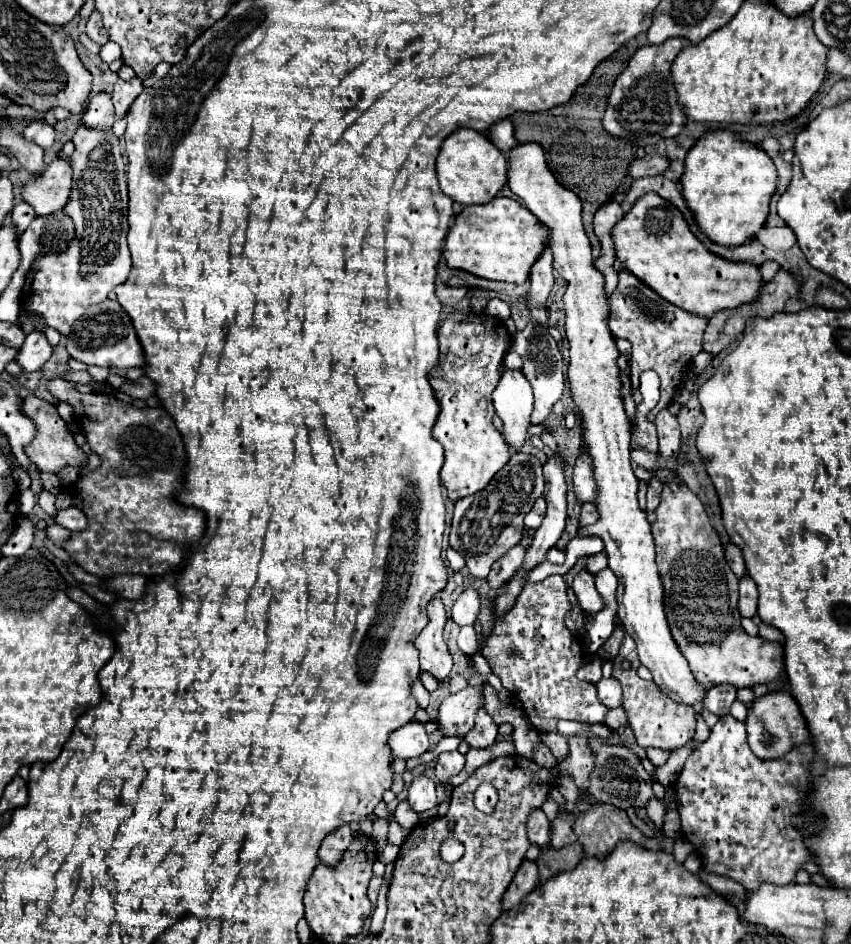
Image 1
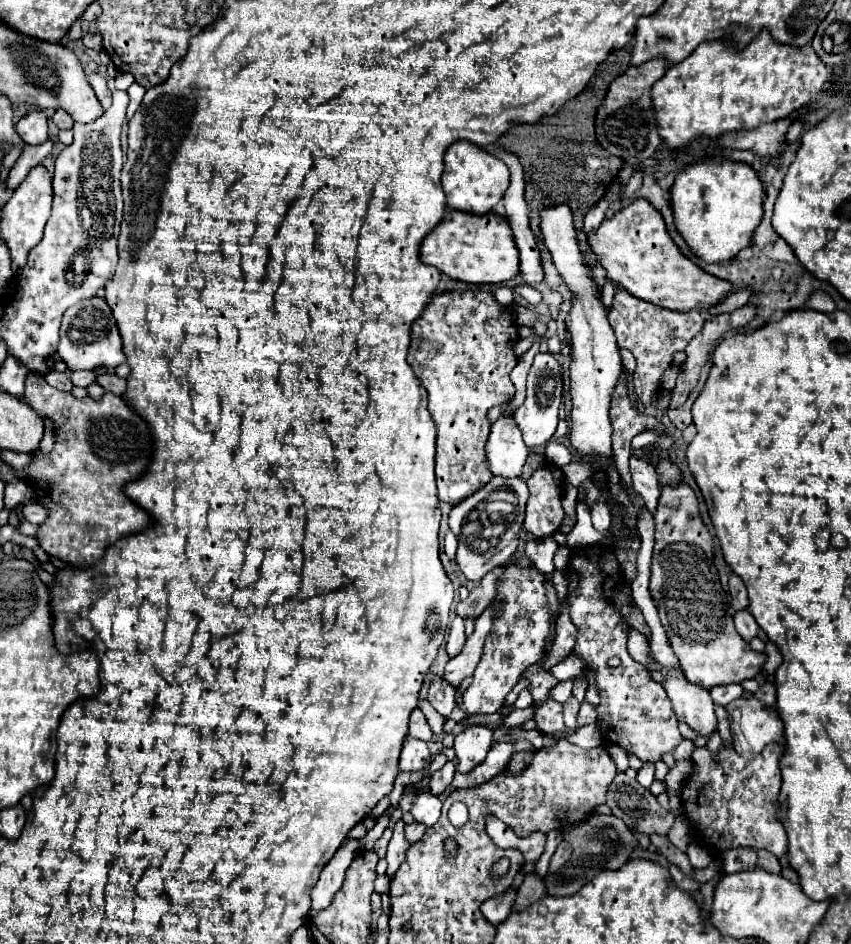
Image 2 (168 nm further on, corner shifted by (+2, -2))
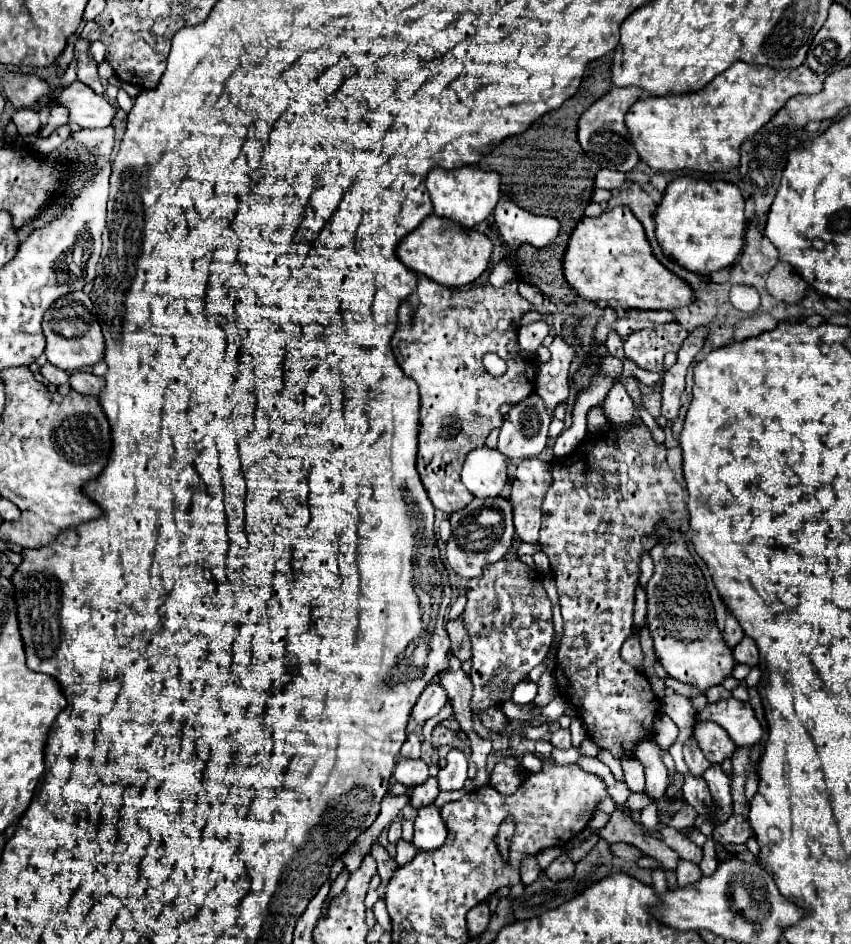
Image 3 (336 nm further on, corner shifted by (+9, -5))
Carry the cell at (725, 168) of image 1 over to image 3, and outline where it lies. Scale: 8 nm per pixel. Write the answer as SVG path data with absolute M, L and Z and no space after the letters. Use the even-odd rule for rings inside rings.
M690 176L674 178L656 208L656 240L664 252L682 268L708 276L736 262L744 246L744 198L740 190L724 180L698 180Z

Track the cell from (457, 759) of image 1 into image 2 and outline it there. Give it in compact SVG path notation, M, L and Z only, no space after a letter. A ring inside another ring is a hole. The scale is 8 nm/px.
M447 761L439 771L435 771L433 775L431 775L431 783L429 783L429 791L433 793L433 795L439 795L439 793L443 793L449 785L451 785L451 781L453 781L453 775L455 775L455 765L453 765L453 761Z

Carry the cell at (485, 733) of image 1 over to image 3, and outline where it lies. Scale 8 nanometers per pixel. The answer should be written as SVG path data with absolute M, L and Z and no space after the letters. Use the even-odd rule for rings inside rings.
M450 750L446 758L446 768L438 772L438 790L440 792L450 792L450 790L462 790L466 782L466 770L468 770L468 760L464 752L460 750Z

